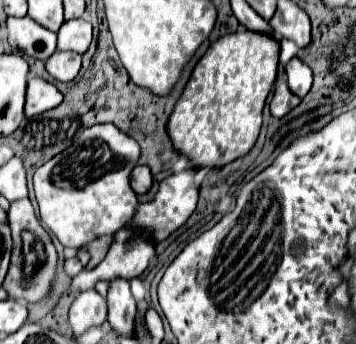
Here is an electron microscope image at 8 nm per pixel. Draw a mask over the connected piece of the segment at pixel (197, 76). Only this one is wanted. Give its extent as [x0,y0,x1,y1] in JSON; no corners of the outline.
[167,28,281,168]

